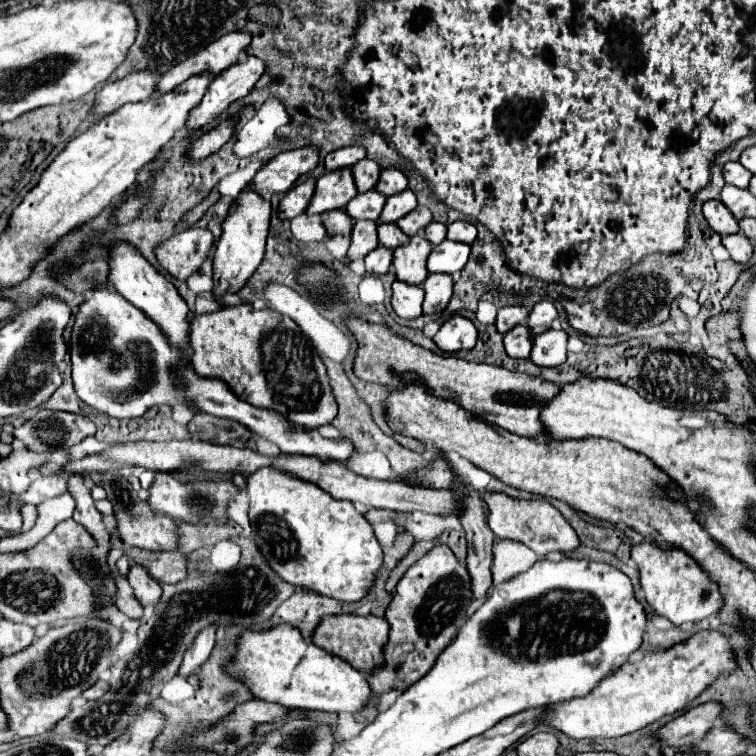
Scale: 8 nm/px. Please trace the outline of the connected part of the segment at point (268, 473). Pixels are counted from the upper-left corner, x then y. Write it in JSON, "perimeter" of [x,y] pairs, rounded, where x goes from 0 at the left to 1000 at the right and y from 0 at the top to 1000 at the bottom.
{"perimeter":[[[362,616],[341,619],[336,627],[331,627],[325,632],[325,653],[331,664],[333,712],[347,725],[347,733],[357,743],[360,754],[365,754],[378,770],[452,796],[474,796],[484,788],[500,751],[505,749],[505,725],[495,709],[492,693],[476,677],[471,677],[466,664],[444,661],[423,643],[415,643],[413,638],[376,622],[365,622]]]}

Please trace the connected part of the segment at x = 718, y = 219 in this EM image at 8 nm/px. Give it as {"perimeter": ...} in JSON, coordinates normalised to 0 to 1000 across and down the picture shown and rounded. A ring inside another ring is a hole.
{"perimeter":[[[937,265],[929,278],[931,278],[931,286],[934,286],[934,291],[944,307],[958,312],[958,310],[968,310],[968,307],[979,304],[976,291],[952,265]]]}

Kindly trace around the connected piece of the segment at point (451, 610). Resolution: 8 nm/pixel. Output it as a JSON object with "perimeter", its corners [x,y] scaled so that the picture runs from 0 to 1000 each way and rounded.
{"perimeter":[[[577,722],[550,746],[545,746],[526,770],[521,791],[511,807],[511,820],[516,823],[516,844],[508,860],[511,881],[495,886],[487,897],[492,918],[503,921],[521,910],[534,913],[563,894],[577,878],[582,862],[603,844],[608,823],[616,820],[616,807],[624,794],[627,786],[619,751],[598,733],[593,722]]]}

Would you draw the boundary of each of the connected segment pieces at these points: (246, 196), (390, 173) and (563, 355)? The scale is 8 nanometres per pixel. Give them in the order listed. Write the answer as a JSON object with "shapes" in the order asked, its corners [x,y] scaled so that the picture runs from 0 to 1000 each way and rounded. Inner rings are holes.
{"shapes":[[[[325,243],[323,251],[310,262],[299,291],[294,294],[294,312],[286,320],[280,341],[286,392],[294,392],[299,386],[315,386],[325,376],[325,370],[336,362],[336,357],[344,352],[349,341],[357,280],[360,280],[357,267],[349,265],[331,243]]],[[[508,222],[503,230],[503,238],[497,243],[497,251],[503,251],[505,257],[513,257],[513,259],[534,254],[537,249],[540,249],[540,235],[526,222]]],[[[722,437],[709,444],[709,458],[704,460],[701,476],[712,484],[741,484],[751,474],[751,442],[746,437]]]]}

